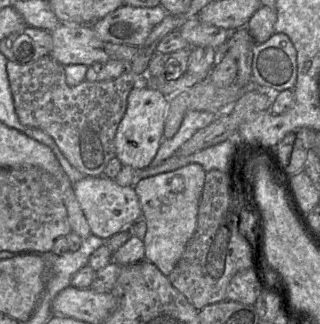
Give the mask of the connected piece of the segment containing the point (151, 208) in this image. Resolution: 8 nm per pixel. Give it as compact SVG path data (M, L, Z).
M192 163L174 171L143 178L134 186L143 218L147 222L143 239L145 260L154 264L165 276L170 275L196 230L206 173L200 164Z

